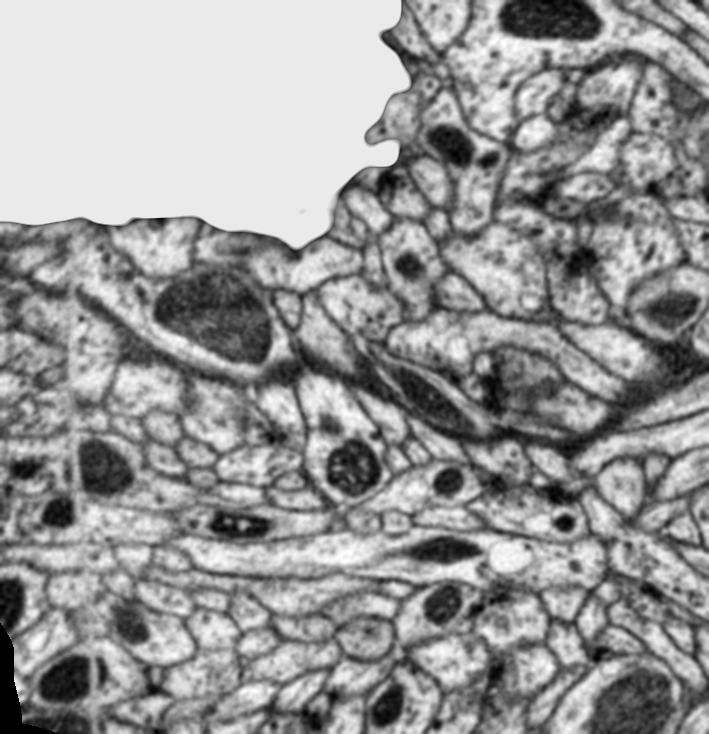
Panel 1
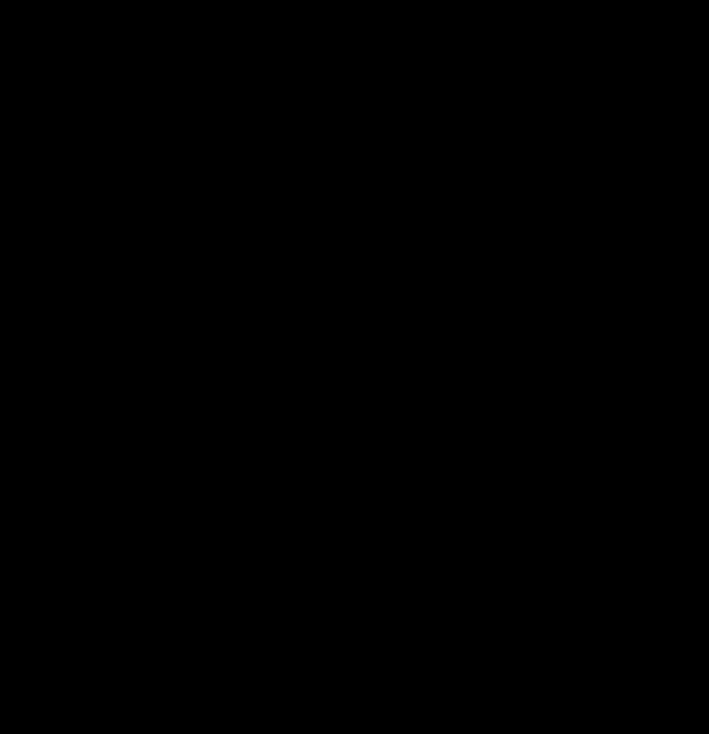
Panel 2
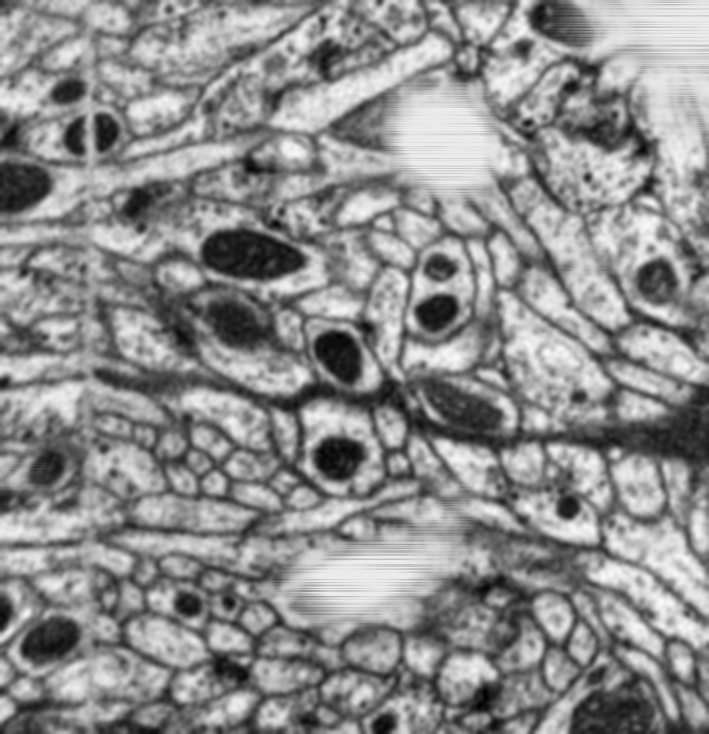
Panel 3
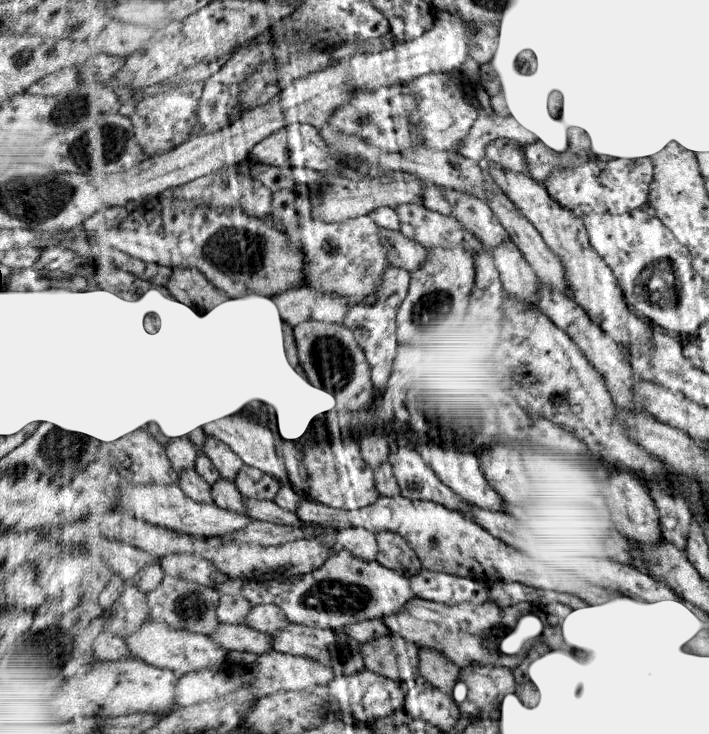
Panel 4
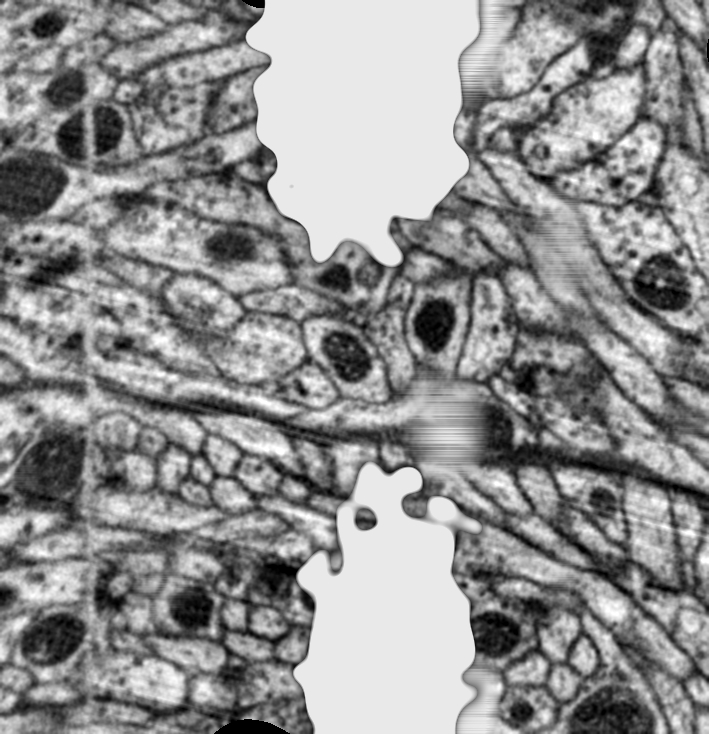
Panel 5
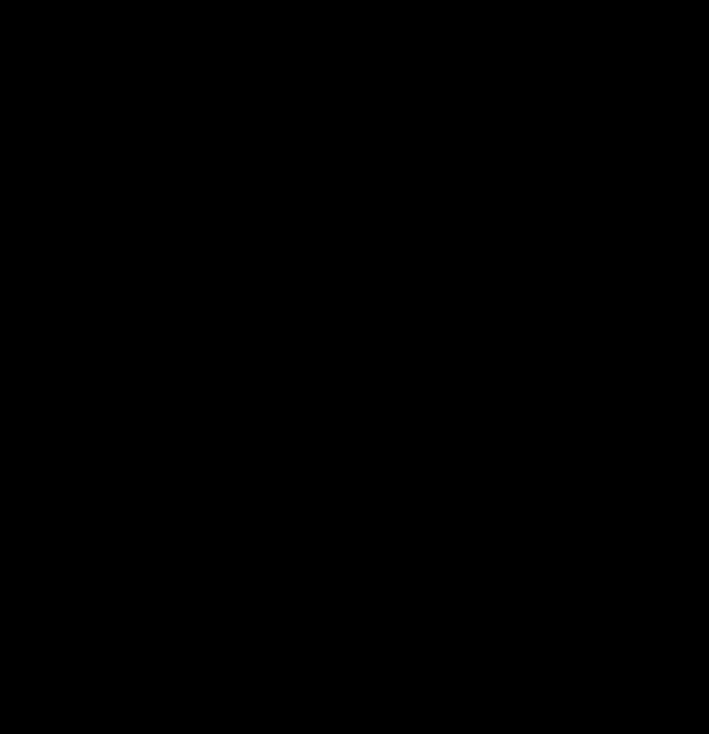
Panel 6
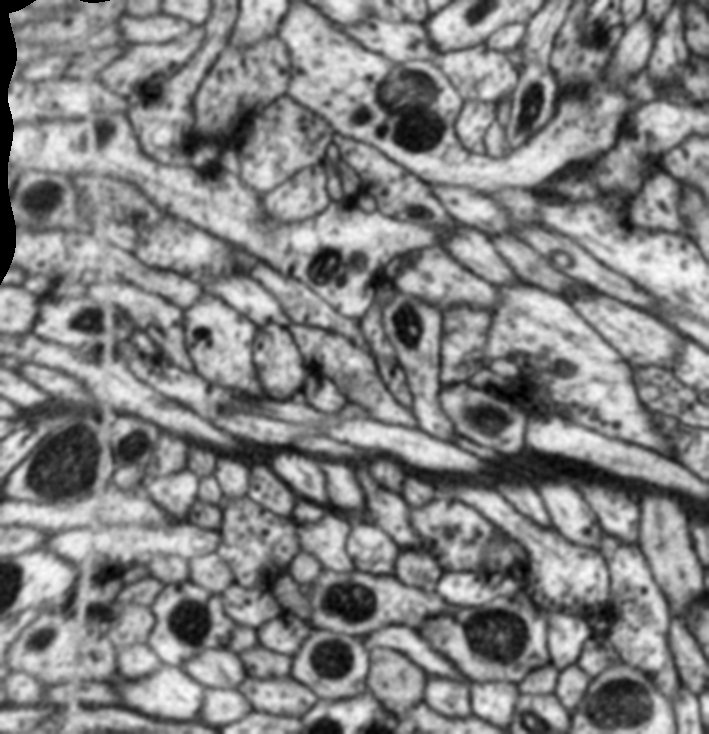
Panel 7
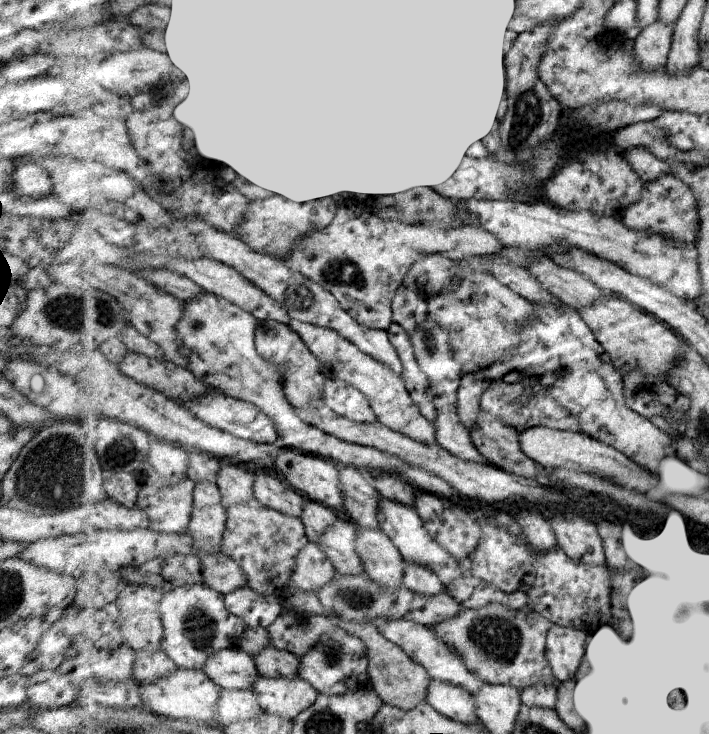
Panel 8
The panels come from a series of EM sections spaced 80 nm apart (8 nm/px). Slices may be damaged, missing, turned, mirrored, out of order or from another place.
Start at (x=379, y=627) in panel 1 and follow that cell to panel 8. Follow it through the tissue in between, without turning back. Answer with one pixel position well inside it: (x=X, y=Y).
(x=402, y=682)

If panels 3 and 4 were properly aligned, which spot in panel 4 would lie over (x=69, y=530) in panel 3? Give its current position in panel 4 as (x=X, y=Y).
(x=79, y=511)

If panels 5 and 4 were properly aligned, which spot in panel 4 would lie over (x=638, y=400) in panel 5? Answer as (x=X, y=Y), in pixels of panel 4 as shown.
(x=625, y=411)

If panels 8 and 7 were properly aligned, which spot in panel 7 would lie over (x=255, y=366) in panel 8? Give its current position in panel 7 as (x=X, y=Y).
(x=256, y=372)

